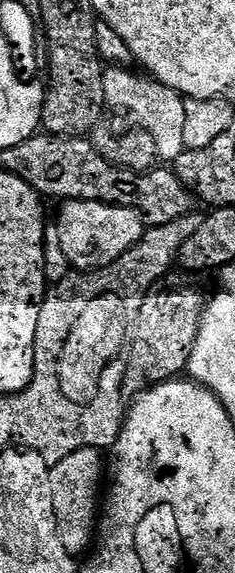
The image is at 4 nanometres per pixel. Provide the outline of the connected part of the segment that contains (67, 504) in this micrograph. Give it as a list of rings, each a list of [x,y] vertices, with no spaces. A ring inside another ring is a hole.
[[[82,448],[66,456],[50,473],[50,487],[53,490],[54,517],[57,519],[58,538],[71,556],[79,557],[86,548],[92,546],[97,525],[99,502],[97,495],[101,493],[101,475],[105,473],[105,461],[102,452],[95,448]]]

